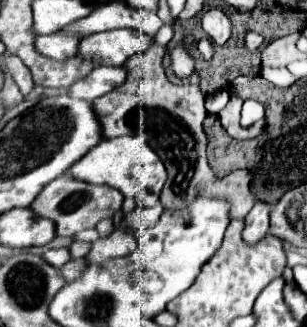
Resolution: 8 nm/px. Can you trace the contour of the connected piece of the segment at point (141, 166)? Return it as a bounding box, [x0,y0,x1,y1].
[68,135,166,215]

